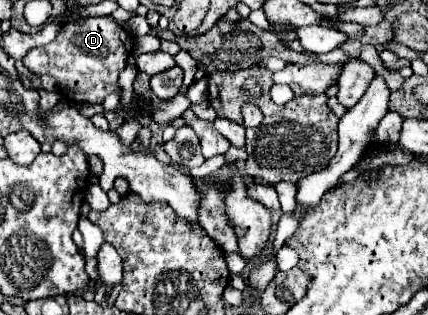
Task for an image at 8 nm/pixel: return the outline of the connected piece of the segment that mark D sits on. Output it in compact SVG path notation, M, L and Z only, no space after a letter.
M94 16L66 22L54 42L42 48L32 48L22 58L22 64L38 76L42 74L54 76L58 80L62 98L66 100L72 100L76 104L82 102L102 104L102 100L108 94L112 92L122 94L118 74L124 70L132 46L134 46L132 36L122 26L118 26L110 16L98 16L98 18Z

